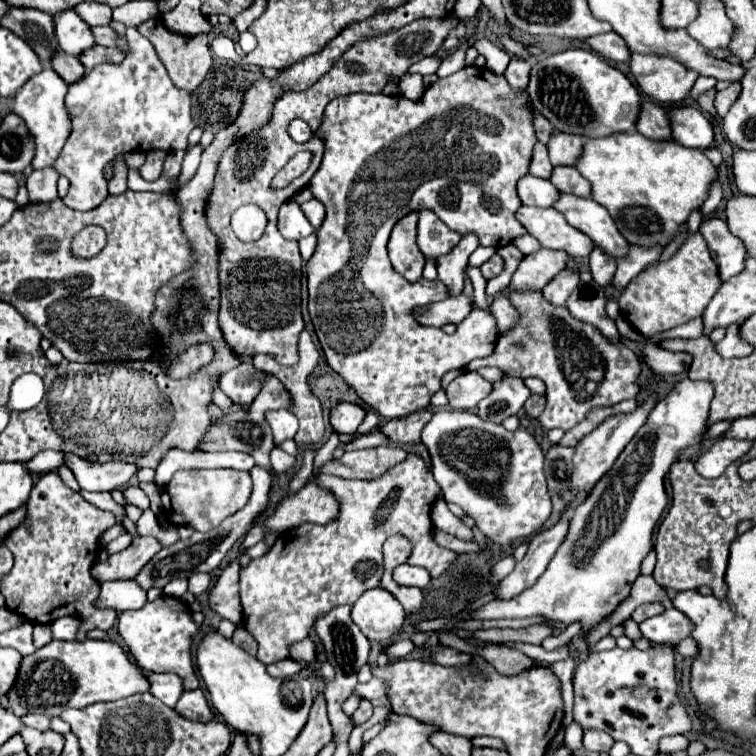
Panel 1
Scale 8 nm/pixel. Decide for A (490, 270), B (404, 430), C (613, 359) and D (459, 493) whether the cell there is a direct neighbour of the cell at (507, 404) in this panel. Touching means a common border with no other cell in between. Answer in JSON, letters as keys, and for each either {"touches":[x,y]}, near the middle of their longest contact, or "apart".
{"A":"apart","B":"apart","C":{"touches":[517,376]},"D":{"touches":[486,420]}}

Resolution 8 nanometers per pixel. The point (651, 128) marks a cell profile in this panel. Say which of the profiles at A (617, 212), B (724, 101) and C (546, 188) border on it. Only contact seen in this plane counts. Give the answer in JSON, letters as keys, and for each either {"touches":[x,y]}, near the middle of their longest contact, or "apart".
{"A":{"touches":[652,139]},"B":"apart","C":"apart"}

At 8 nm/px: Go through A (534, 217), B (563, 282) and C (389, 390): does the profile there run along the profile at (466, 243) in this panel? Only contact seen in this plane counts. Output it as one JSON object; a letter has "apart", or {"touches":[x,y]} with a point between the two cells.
{"A":"apart","B":"apart","C":{"touches":[475,234]}}

